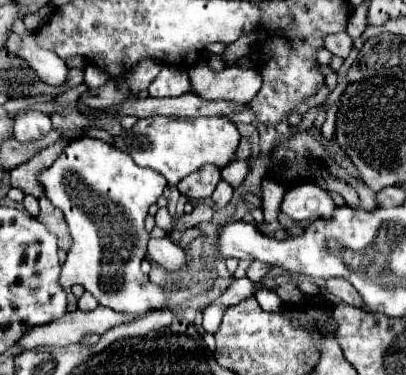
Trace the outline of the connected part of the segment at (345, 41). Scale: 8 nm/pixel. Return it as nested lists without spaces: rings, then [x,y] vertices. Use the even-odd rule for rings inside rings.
[[[332,33],[324,37],[324,49],[328,49],[332,55],[346,59],[352,51],[352,39],[346,33]]]

